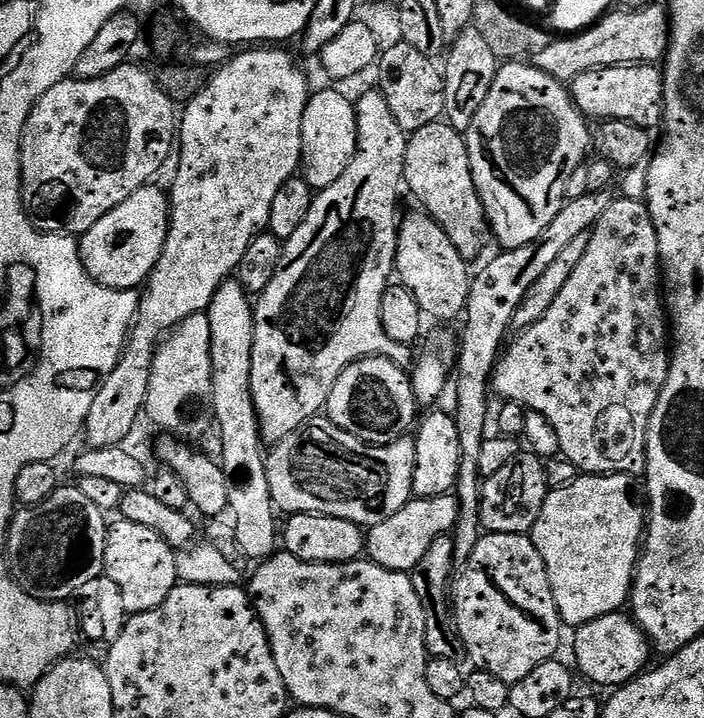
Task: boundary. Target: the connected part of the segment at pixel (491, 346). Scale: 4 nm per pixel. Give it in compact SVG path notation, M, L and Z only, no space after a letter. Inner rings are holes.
M588 191L586 194L582 194L582 198L569 198L565 200L562 210L558 210L558 218L554 218L554 222L550 222L550 226L546 226L546 230L537 240L530 242L526 246L497 251L497 256L477 276L475 273L471 277L468 286L468 306L462 317L464 341L459 341L458 344L458 375L454 380L454 388L456 384L456 408L454 407L454 415L456 425L458 426L458 442L462 446L460 469L458 470L458 478L456 479L456 487L454 489L456 501L460 503L460 517L454 531L451 533L451 538L454 542L454 565L456 566L463 566L470 558L470 554L474 554L474 546L478 546L482 535L480 527L480 489L482 487L482 477L480 467L478 466L478 454L482 454L482 442L486 439L484 423L488 420L488 396L490 397L492 373L495 372L496 361L500 359L502 349L509 339L508 332L510 333L512 328L514 314L518 310L518 306L522 306L522 298L526 298L526 290L530 290L530 286L534 286L534 282L538 282L538 278L542 278L542 274L546 274L546 270L552 265L554 258L558 258L558 254L562 254L562 249L569 242L574 242L574 238L591 233L598 222L598 218L602 218L602 214L606 214L606 209L610 207L612 199L614 199L614 196L611 191Z

